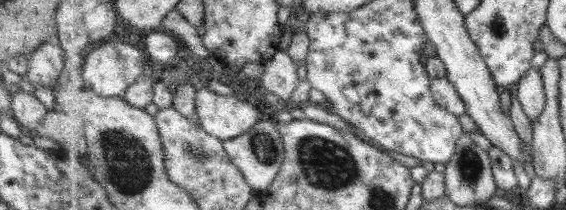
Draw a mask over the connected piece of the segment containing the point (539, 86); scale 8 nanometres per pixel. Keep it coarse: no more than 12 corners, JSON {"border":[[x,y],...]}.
{"border":[[531,67],[515,93],[535,122],[546,107],[542,72]]}

